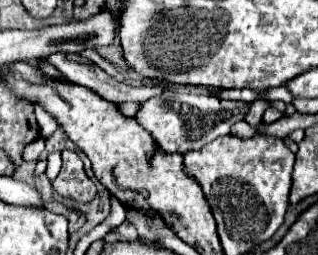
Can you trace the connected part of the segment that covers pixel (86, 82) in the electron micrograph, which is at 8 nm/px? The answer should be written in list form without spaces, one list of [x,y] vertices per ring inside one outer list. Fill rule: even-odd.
[[[56,52],[48,60],[60,70],[64,78],[94,90],[110,102],[144,102],[152,96],[162,94],[162,86],[128,86],[124,82],[118,82],[92,60],[80,54]]]

